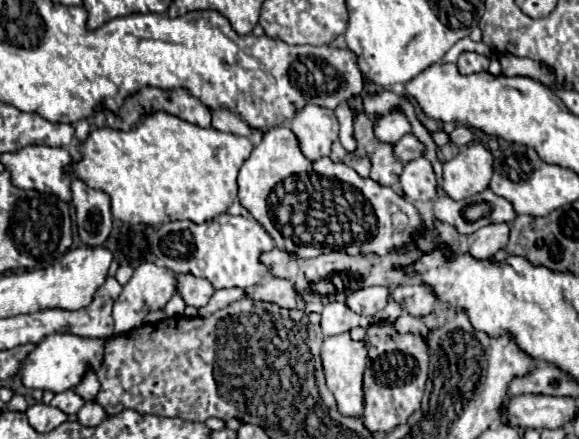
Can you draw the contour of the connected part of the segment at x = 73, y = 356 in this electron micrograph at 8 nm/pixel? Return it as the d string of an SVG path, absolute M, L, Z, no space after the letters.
M50 334L46 336L22 364L20 376L26 388L50 390L54 394L74 390L88 370L98 370L104 360L104 340L82 338L74 334Z

